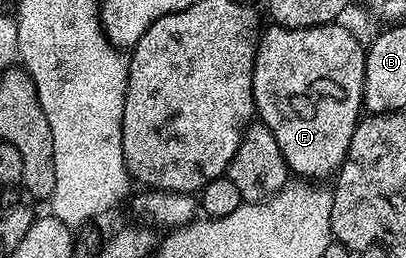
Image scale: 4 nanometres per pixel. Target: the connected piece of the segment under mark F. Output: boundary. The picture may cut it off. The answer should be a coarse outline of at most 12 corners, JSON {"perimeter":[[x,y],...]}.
{"perimeter":[[343,24],[261,31],[257,117],[287,171],[329,179],[364,114]]}

